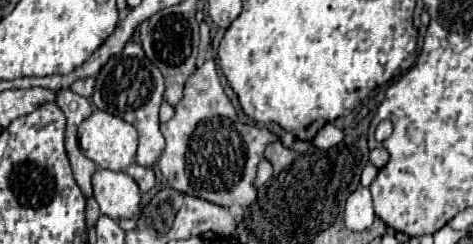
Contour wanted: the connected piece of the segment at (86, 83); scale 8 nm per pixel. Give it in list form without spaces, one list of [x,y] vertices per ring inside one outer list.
[[[87,77],[87,79],[79,79],[79,81],[75,81],[75,83],[71,85],[71,91],[89,99],[91,93],[93,93],[93,85],[95,85],[95,79],[91,79],[91,77]]]

